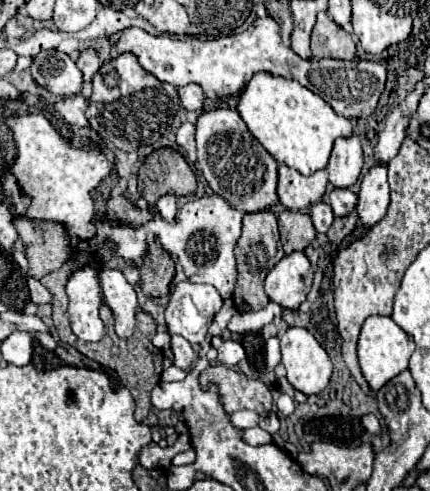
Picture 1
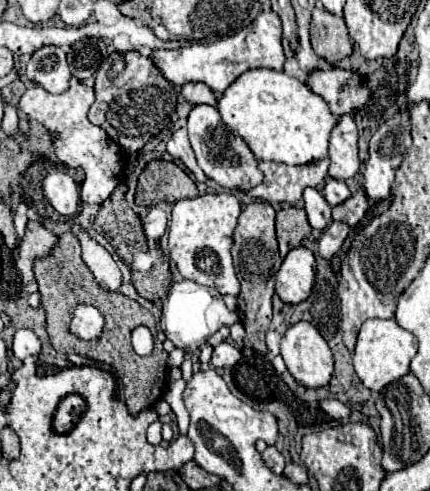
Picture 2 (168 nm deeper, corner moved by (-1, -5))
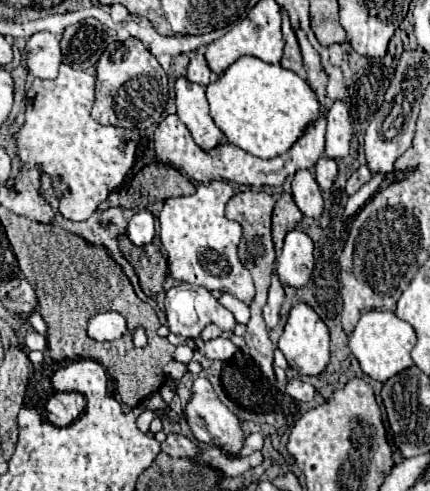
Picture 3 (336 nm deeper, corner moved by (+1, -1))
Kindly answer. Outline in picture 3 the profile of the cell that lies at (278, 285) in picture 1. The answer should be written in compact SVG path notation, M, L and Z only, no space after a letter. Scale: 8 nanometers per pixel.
M292 230L284 238L282 254L276 260L276 274L284 286L302 288L310 280L310 268L314 266L312 240L300 232Z

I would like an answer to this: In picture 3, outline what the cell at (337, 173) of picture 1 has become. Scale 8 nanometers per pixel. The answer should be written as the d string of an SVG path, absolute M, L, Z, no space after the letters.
M336 100L328 110L328 130L326 130L326 158L340 160L350 154L352 140L352 120L344 102Z

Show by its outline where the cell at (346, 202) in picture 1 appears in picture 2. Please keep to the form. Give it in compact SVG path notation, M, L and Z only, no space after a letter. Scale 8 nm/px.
M326 178L322 194L324 194L324 198L328 200L330 206L338 206L346 198L350 198L350 190L348 190L346 182L344 180L336 180L336 178Z

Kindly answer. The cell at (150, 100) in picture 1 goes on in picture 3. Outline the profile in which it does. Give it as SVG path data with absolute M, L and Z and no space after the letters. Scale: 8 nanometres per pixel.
M128 38L104 50L96 64L96 102L92 108L96 122L128 130L146 130L164 120L166 102L168 76L138 38Z

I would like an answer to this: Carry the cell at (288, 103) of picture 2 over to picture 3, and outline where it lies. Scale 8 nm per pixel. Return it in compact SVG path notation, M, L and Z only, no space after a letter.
M254 56L238 58L218 82L206 88L206 98L210 102L210 114L228 142L258 158L286 154L320 116L320 102L304 78Z

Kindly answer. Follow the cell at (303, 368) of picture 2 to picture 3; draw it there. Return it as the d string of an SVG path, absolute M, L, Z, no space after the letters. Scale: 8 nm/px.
M296 304L290 310L288 322L284 326L284 334L278 340L278 348L284 352L288 364L292 368L296 368L300 374L304 376L318 376L324 372L328 360L330 360L330 352L328 352L328 328L322 322L322 318L308 306L308 304Z

